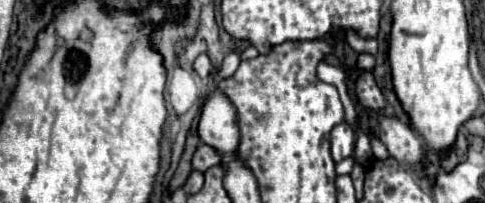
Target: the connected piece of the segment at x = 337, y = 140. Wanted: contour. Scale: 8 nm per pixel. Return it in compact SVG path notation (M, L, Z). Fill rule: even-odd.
M339 123L331 131L331 155L339 163L345 157L351 157L355 151L355 131L349 123Z

